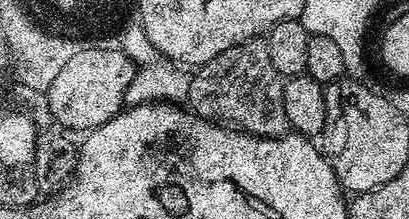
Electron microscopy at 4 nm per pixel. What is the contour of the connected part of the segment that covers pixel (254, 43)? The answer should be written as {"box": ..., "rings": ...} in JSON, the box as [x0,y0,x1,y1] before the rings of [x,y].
{"box":[186,37,289,139],"rings":[[[254,37],[224,50],[212,61],[199,65],[195,72],[186,102],[199,119],[270,139],[279,139],[289,131],[284,111],[285,81],[269,57],[265,37]]]}

